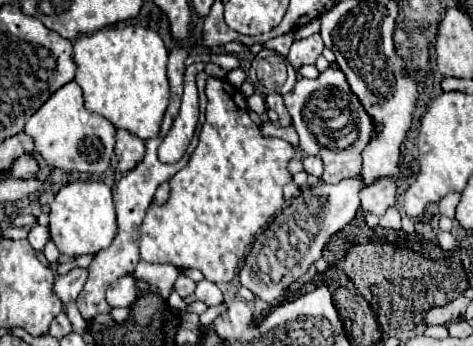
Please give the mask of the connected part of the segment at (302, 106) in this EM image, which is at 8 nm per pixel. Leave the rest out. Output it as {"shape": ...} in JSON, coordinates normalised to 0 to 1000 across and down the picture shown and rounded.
{"shape":[[[691,197],[666,231],[636,225],[624,254],[598,277],[603,306],[619,341],[619,364],[632,387],[632,428],[653,451],[683,462],[683,526],[708,532],[729,514],[759,514],[763,445],[772,422],[805,382],[805,364],[772,324],[759,283],[738,254],[729,214],[717,197]]]}

